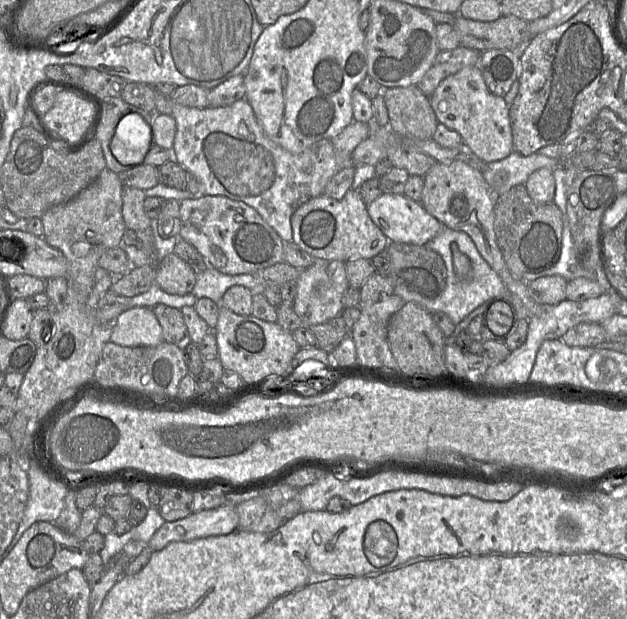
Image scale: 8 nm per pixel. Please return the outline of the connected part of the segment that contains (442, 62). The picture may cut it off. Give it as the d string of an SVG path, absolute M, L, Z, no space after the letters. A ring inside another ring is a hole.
M458 46L455 49L440 51L432 66L416 85L422 93L430 97L446 77L468 66L478 66L482 52Z

